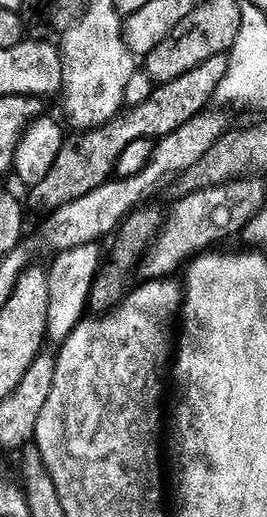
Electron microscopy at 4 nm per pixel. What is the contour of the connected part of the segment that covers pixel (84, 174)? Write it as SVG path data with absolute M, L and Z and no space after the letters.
M228 54L214 56L214 60L206 60L194 72L186 72L186 76L178 76L178 80L157 85L153 89L150 100L142 100L140 106L133 106L117 114L115 118L100 127L77 133L76 139L65 141L58 152L58 160L50 168L46 180L27 191L29 207L48 206L55 208L65 202L78 200L102 185L106 185L116 174L116 165L126 148L136 140L151 138L159 140L178 132L182 124L190 124L190 120L200 117L213 105L210 92L218 86L218 80L224 80L230 69Z

